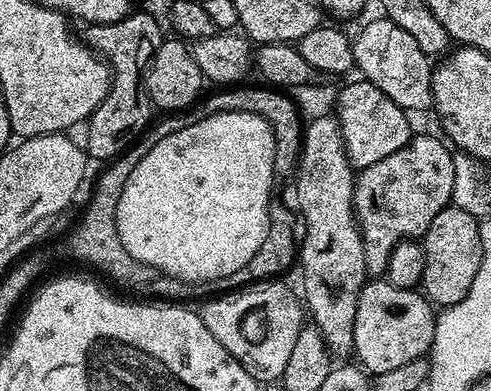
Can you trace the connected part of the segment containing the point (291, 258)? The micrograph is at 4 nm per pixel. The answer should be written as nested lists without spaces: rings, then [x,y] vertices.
[[[279,202],[272,203],[271,221],[269,230],[265,234],[265,242],[261,242],[257,254],[253,254],[253,258],[249,258],[249,262],[245,262],[241,270],[233,270],[233,274],[225,278],[216,278],[200,284],[190,280],[178,280],[163,272],[163,278],[155,280],[155,284],[145,290],[145,298],[150,298],[155,302],[191,302],[187,300],[195,299],[198,301],[200,297],[210,298],[234,293],[240,288],[246,288],[248,284],[254,284],[256,280],[274,280],[282,277],[284,275],[282,272],[289,271],[291,264],[293,268],[297,260],[297,220],[292,209],[288,205],[287,208]]]

